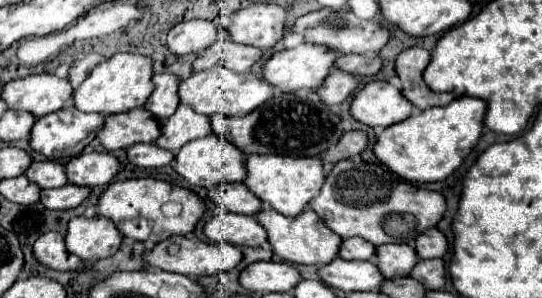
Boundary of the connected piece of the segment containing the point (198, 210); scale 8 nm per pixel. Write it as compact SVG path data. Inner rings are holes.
M146 177L146 179L126 179L126 181L110 183L106 187L106 191L98 197L96 211L100 217L114 221L114 225L122 233L122 237L130 237L130 239L136 239L142 243L144 241L160 243L172 235L188 235L196 227L198 219L204 215L204 203L202 203L202 199L198 199L196 193L192 193L184 187L176 187L166 181ZM166 203L180 205L182 207L180 213L164 215L162 207Z

